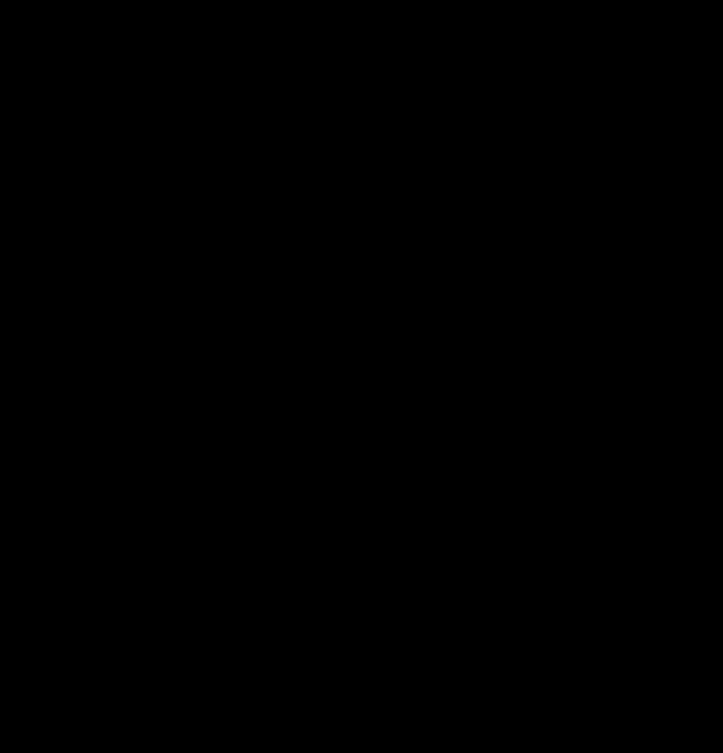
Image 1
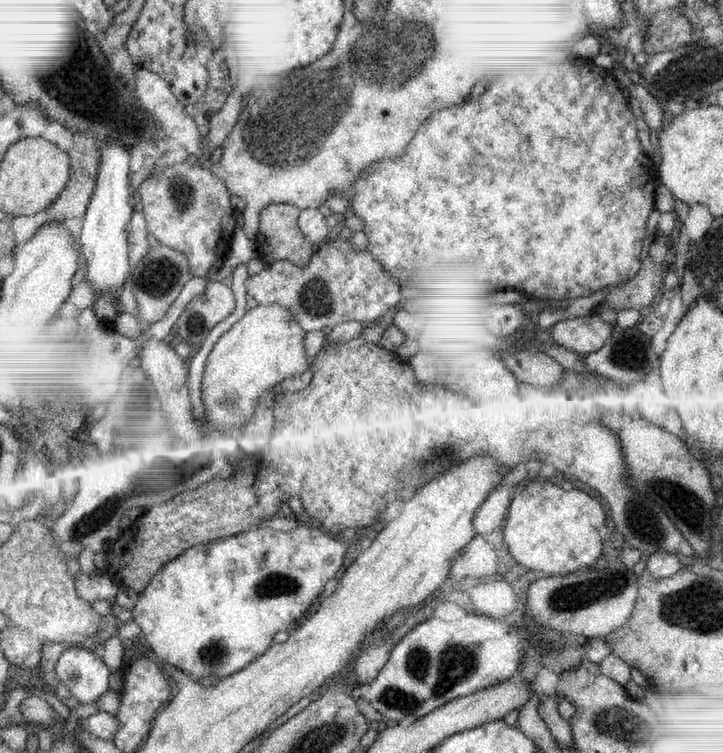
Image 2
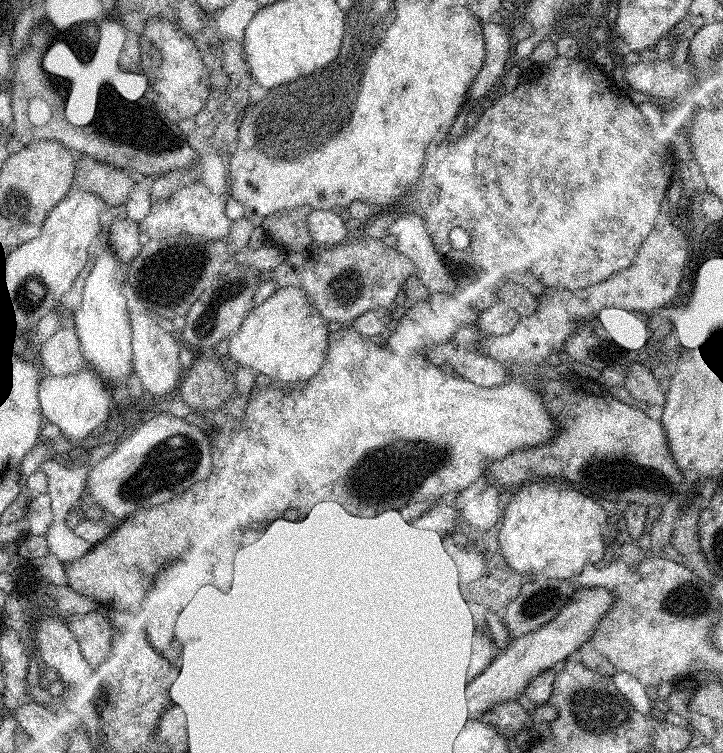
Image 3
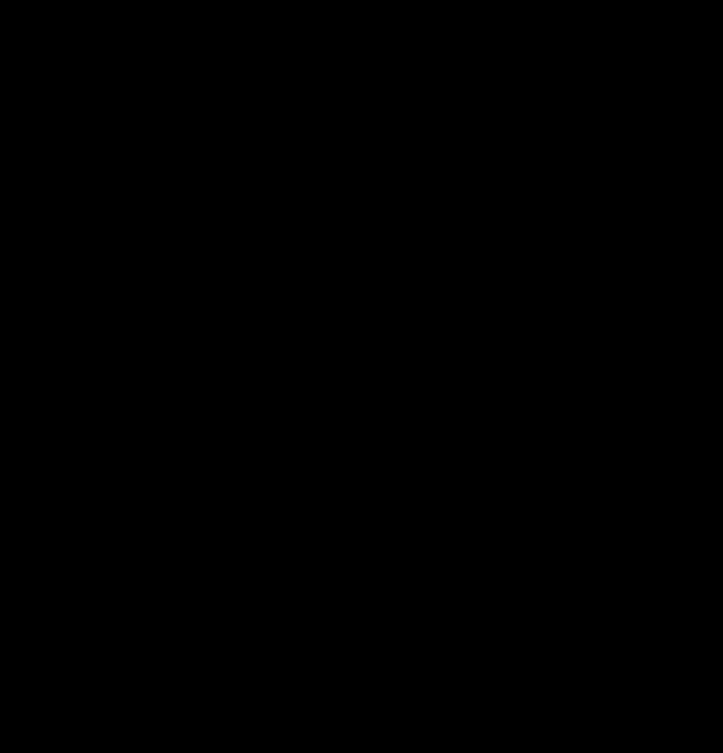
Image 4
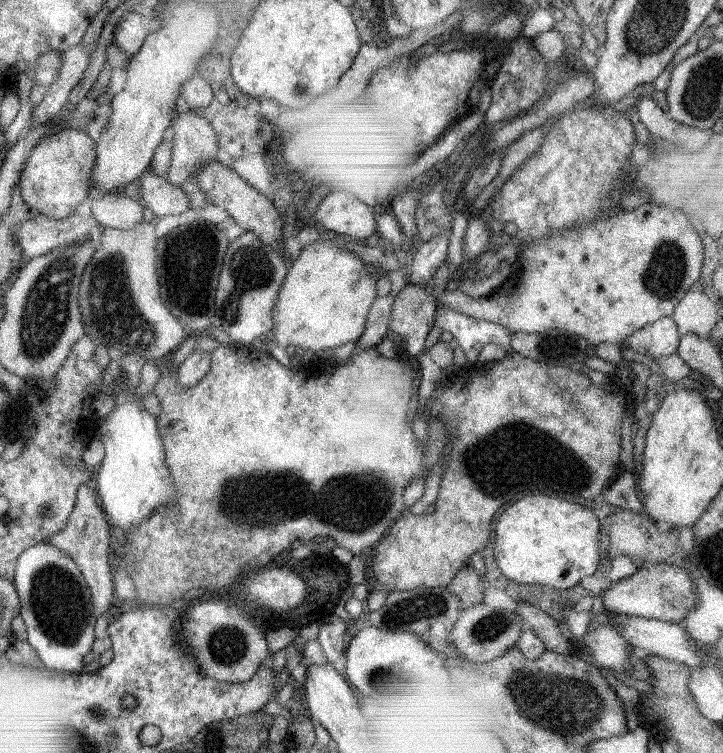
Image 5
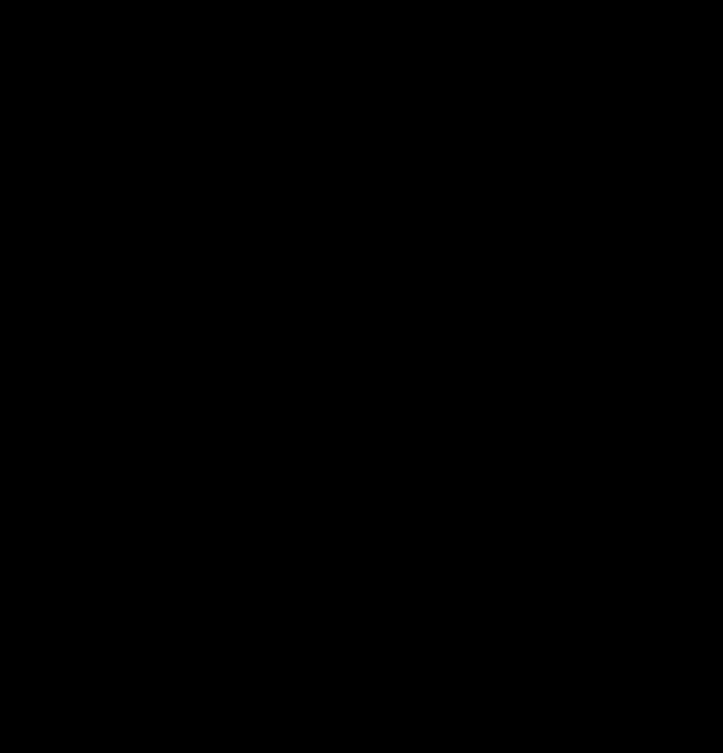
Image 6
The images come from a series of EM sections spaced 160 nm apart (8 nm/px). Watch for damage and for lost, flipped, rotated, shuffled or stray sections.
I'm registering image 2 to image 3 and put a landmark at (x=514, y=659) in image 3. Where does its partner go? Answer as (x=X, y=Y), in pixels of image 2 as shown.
(x=516, y=662)

